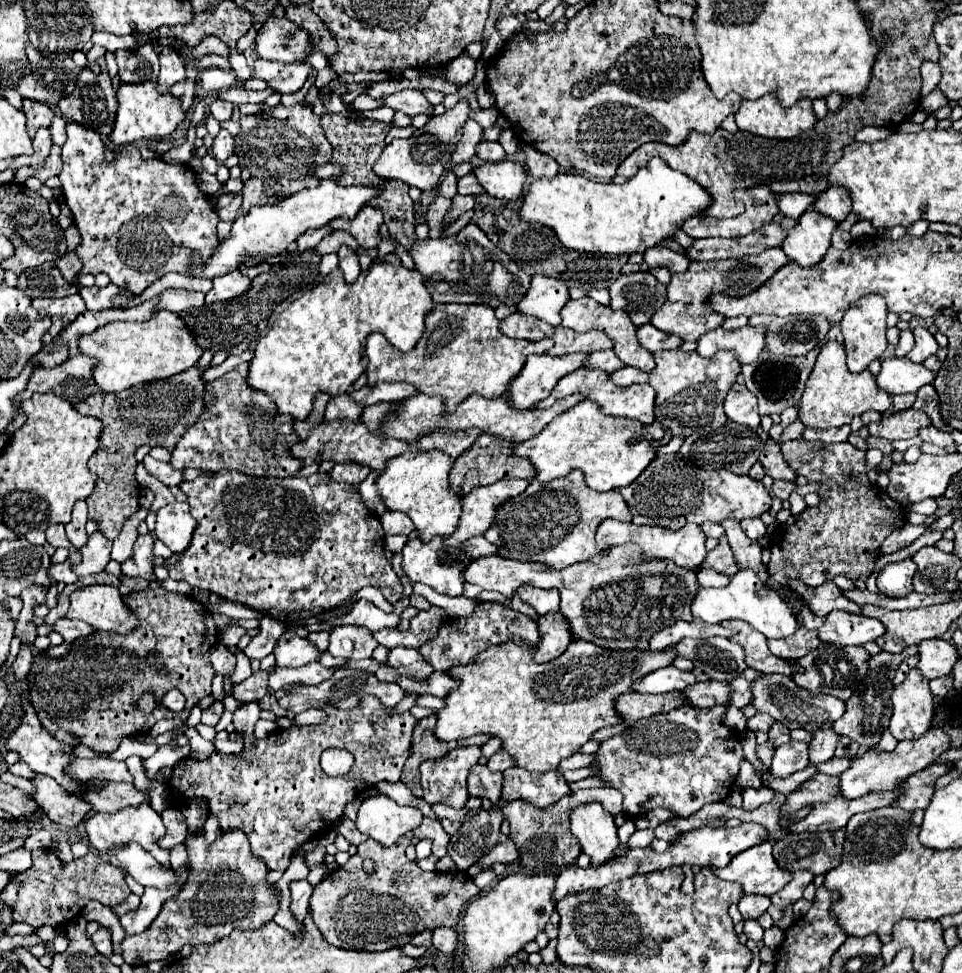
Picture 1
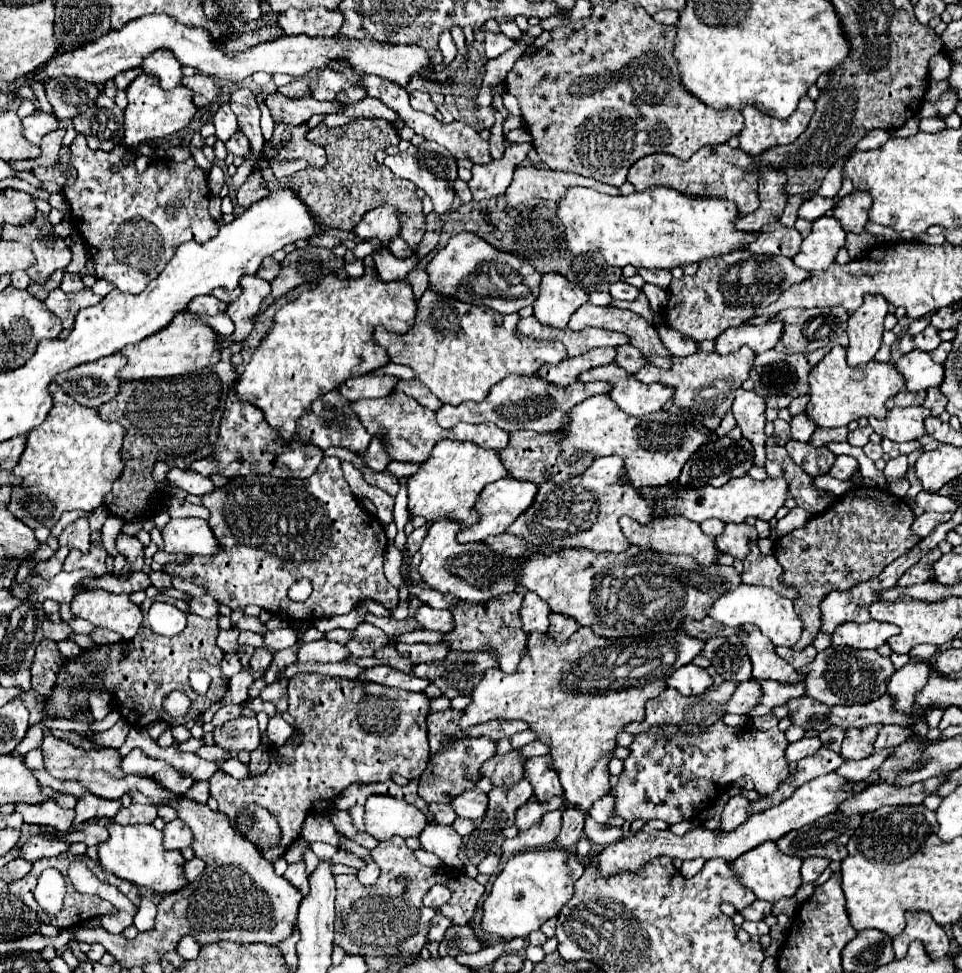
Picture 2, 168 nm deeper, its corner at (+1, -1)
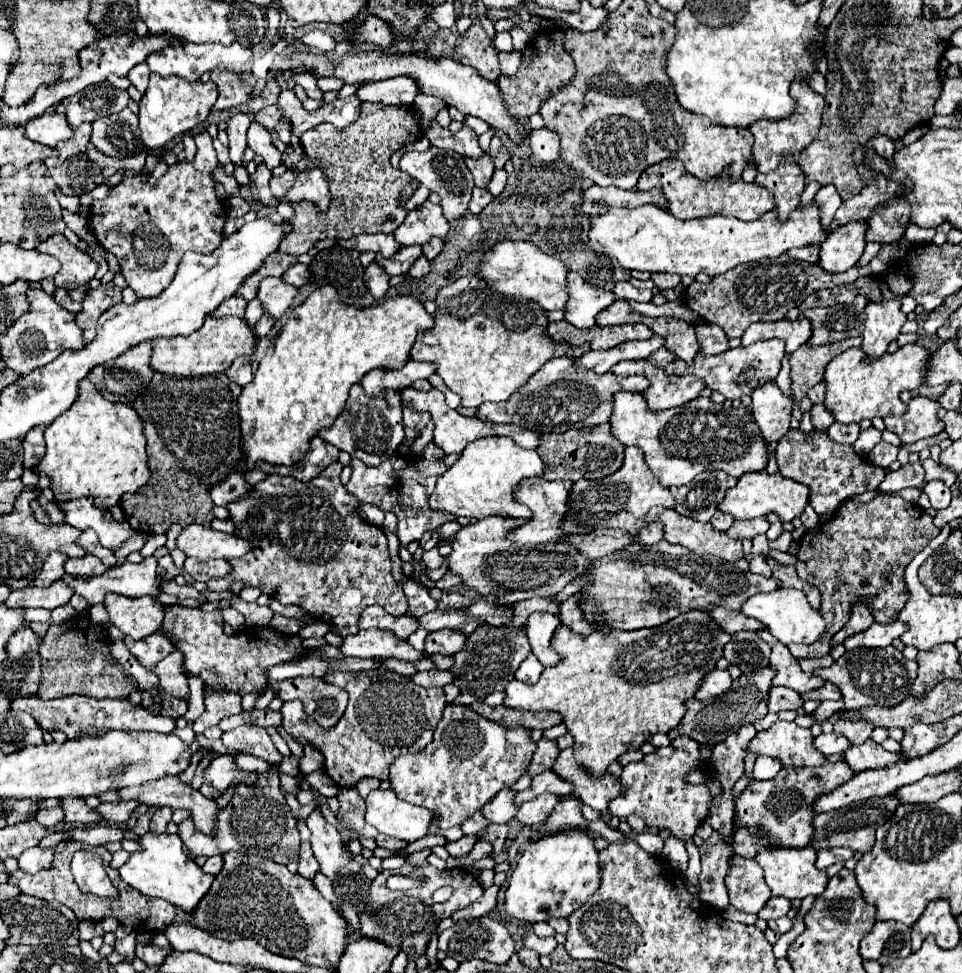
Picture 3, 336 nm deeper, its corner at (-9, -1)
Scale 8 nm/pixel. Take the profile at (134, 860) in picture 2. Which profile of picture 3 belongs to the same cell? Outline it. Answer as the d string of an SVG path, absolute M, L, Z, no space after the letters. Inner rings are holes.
M146 833L140 839L140 845L144 847L142 853L132 853L130 859L118 869L120 879L128 883L132 889L140 891L142 895L148 897L158 897L174 907L192 913L200 899L208 893L208 887L212 885L214 875L204 873L194 861L190 861L184 853L182 839L178 835L156 835L156 833Z

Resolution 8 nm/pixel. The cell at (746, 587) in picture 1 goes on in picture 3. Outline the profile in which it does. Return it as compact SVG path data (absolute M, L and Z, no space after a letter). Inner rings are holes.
M776 589L772 593L756 593L754 597L750 597L742 611L748 617L754 617L758 621L762 621L768 631L784 645L788 643L802 643L802 645L812 645L816 639L820 639L820 635L826 629L824 617L820 615L820 611L812 609L806 601L806 595L798 589Z

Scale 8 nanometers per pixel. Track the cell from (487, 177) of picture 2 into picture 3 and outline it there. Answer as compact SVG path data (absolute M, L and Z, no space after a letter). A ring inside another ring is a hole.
M500 169L500 171L494 171L494 175L492 175L492 181L490 181L490 185L488 185L488 191L494 195L494 197L498 197L502 191L504 191L504 187L506 187L506 171L504 169Z

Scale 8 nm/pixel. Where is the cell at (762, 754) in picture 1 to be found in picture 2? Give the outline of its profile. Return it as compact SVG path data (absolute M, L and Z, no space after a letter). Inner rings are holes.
M722 719L712 723L702 733L684 733L670 725L650 727L646 733L638 733L634 737L630 755L624 759L624 769L618 777L618 785L609 791L616 800L615 815L620 815L628 823L634 819L662 819L668 825L674 825L696 817L702 809L708 809L740 777L750 777L760 795L772 795L788 777L788 763L784 759L786 745L788 739L778 727L756 731L752 727L728 727Z

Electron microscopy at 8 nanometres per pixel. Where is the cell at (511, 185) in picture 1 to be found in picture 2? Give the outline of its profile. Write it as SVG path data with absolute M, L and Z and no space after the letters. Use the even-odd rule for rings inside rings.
M516 167L514 171L514 181L504 193L504 199L516 207L524 201L532 199L548 199L548 201L558 201L568 187L572 185L582 185L582 187L592 187L600 193L608 195L618 195L618 189L598 183L596 179L574 175L568 171L550 171L550 169L538 169L538 167Z

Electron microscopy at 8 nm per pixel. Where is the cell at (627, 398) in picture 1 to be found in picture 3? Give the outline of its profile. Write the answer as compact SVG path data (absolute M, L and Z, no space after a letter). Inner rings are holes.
M624 361L612 367L616 375L646 375L650 379L650 387L646 391L646 403L652 411L672 409L684 405L700 395L704 389L704 381L696 375L666 375L664 369L652 365L650 361Z

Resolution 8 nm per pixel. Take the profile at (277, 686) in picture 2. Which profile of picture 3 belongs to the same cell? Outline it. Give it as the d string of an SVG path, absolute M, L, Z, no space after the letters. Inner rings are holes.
M318 677L286 679L280 683L278 697L282 701L300 699L304 711L324 729L330 729L340 721L348 703L348 693L344 689Z

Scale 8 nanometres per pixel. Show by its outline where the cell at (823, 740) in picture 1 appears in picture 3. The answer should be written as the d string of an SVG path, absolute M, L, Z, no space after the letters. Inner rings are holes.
M836 761L822 767L782 767L774 779L750 781L750 785L734 799L734 855L754 859L764 847L802 849L810 845L814 839L812 803L820 795L832 793L836 787L850 781L852 775L846 761Z

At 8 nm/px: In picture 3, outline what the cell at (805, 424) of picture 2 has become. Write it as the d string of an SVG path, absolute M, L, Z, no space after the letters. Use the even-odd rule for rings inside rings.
M818 403L818 405L814 405L812 407L812 423L814 423L814 429L828 429L836 419L834 419L834 415L826 409L826 405L824 403Z

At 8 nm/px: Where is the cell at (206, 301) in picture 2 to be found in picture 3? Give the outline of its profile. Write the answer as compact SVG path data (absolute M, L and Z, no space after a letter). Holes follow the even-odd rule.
M232 297L232 299L228 299L228 303L222 303L212 315L216 315L216 317L228 317L228 315L234 315L234 317L244 317L244 309L246 309L246 299L242 299L242 297Z

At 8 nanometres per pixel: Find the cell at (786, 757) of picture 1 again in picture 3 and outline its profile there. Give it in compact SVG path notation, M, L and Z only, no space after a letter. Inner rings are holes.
M822 733L820 737L814 739L814 745L818 751L822 751L826 755L834 755L834 753L842 755L850 747L850 741L840 733L830 733L830 735Z

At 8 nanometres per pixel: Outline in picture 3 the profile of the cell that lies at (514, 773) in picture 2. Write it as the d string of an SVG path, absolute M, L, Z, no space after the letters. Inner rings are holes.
M550 739L538 741L538 749L536 749L534 759L532 759L530 767L528 767L528 773L534 777L534 775L538 775L538 773L548 771L548 769L552 767L552 763L556 761L556 755L558 755L558 753L560 753L560 749L558 749L556 741L550 741Z

